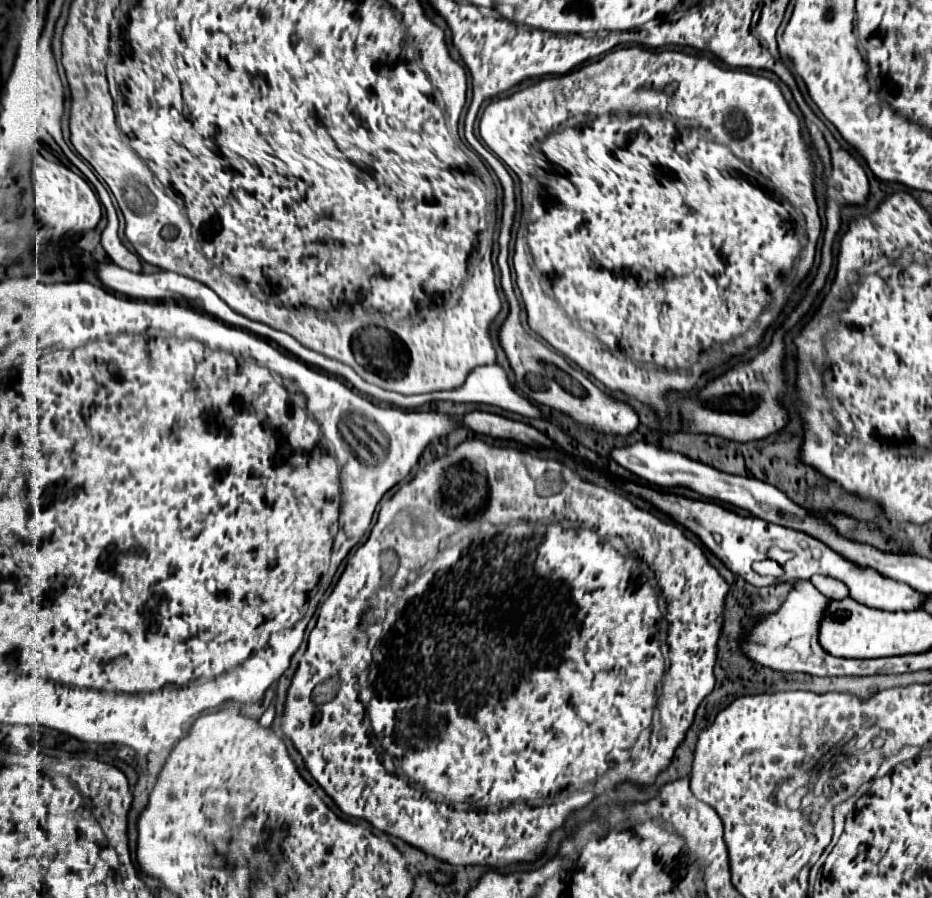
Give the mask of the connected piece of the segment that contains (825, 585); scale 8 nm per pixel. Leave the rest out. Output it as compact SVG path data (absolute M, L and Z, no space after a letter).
M816 576L812 578L812 584L828 598L832 600L840 600L840 598L846 598L848 596L848 588L844 582L836 580L836 578L830 578L830 576Z

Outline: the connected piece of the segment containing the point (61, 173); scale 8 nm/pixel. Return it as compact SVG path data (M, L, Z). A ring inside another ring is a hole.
M34 150L32 176L34 176L34 192L36 192L36 214L40 216L40 222L44 226L62 232L88 232L100 224L102 202L96 190L92 190L90 182L82 174L72 172L64 164L50 162L38 150Z

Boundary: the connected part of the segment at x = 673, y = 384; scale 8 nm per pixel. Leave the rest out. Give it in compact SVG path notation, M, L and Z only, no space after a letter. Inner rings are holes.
M632 46L632 48L624 48L624 50L614 50L614 52L610 52L610 54L606 54L602 60L598 60L598 62L590 62L590 64L584 64L584 66L580 66L578 70L572 70L572 72L568 72L568 74L564 74L564 76L554 76L554 78L544 78L544 80L540 80L540 82L536 82L534 86L528 86L528 88L524 88L524 90L520 90L520 92L516 92L516 94L512 94L512 96L508 96L508 98L496 98L496 100L492 100L488 106L486 106L486 110L482 112L482 118L480 118L480 136L482 136L482 140L488 144L488 148L504 162L504 164L508 164L516 174L518 174L518 178L520 178L521 188L528 187L530 179L525 178L524 176L520 177L520 174L530 174L530 178L536 178L538 182L540 182L540 198L538 198L538 202L532 203L525 203L523 202L523 192L522 192L522 221L520 229L527 227L528 234L526 234L526 242L528 242L528 248L530 248L530 252L526 250L526 252L516 252L516 256L514 256L514 270L516 270L516 286L518 286L518 290L520 290L520 296L522 296L522 304L524 304L524 308L526 308L526 312L528 312L528 326L534 330L534 332L538 332L556 352L560 352L560 354L564 354L570 362L574 362L576 366L580 366L584 372L588 372L588 374L592 374L596 380L600 380L608 390L622 390L622 392L626 392L626 394L630 394L630 396L634 396L634 398L638 398L640 402L646 402L646 404L652 404L656 410L658 410L658 416L666 416L668 412L666 412L666 404L662 402L662 398L664 398L664 394L668 392L668 390L688 390L688 388L692 388L694 384L696 384L696 380L700 378L700 374L702 372L706 372L706 370L710 370L712 366L716 366L716 364L720 364L720 362L724 362L726 358L733 357L735 355L742 355L744 354L749 348L758 345L760 340L762 340L765 331L767 328L774 322L774 320L778 317L778 315L783 311L784 306L786 304L787 299L792 294L795 286L795 280L798 279L798 282L802 280L802 276L809 272L815 257L816 252L816 245L817 241L821 235L821 220L818 214L818 206L816 206L816 200L814 200L814 190L812 190L812 158L810 158L810 152L808 152L808 146L806 146L806 142L802 140L802 122L800 122L800 118L788 108L788 104L786 104L786 100L784 100L784 96L782 96L782 92L780 92L780 88L772 82L772 80L768 80L768 78L764 78L764 76L756 76L756 74L750 74L750 72L744 72L744 70L724 70L724 68L720 68L720 66L716 66L710 58L706 58L706 56L692 56L692 54L684 54L684 52L660 52L660 54L656 54L656 52L650 52L650 50L644 50L644 48L640 48L640 46ZM640 88L644 88L644 90L648 90L648 94L656 94L656 98L660 98L660 110L652 110L652 113L659 113L659 114L644 114L644 112L640 112L640 114L630 114L636 116L618 116L618 114L614 114L614 102L616 100L626 100L628 102L628 94L630 92L634 92L634 90L640 90ZM678 102L704 102L704 104L694 104L692 108L694 110L686 110L686 104L682 106L682 104L678 104ZM688 124L692 124L692 126L696 126L696 128L704 128L704 130L688 130ZM750 166L752 166L752 170L757 172L762 178L758 178L758 176L752 176L752 170L750 170ZM792 206L796 206L802 214L804 214L804 226L806 226L806 242L802 244L798 238L796 238L796 218L790 218L790 216L786 216L788 212L790 214L794 214L792 212ZM536 270L540 270L540 276L546 276L546 278L550 278L549 286L552 287L552 292L554 293L554 298L558 300L558 304L566 310L566 314L570 316L570 318L578 318L578 320L586 320L586 318L590 318L592 322L594 322L594 326L602 326L604 330L610 330L612 334L614 334L614 338L618 340L618 346L614 348L614 350L610 350L606 344L602 344L594 334L590 334L590 332L586 332L582 326L578 326L578 324L574 324L566 314L564 314L564 310L560 310L560 306L556 306L556 300L550 296L550 294L546 294L544 292L544 288L542 288L542 280L540 280L540 276L538 276L538 272Z

